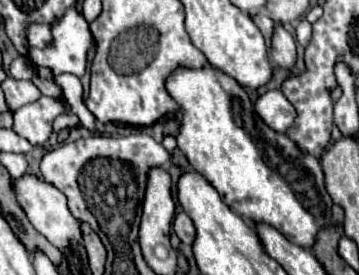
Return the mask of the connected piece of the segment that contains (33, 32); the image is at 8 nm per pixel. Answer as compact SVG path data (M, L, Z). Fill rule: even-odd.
M30 24L28 26L28 42L36 48L46 48L52 44L52 32L48 24Z

